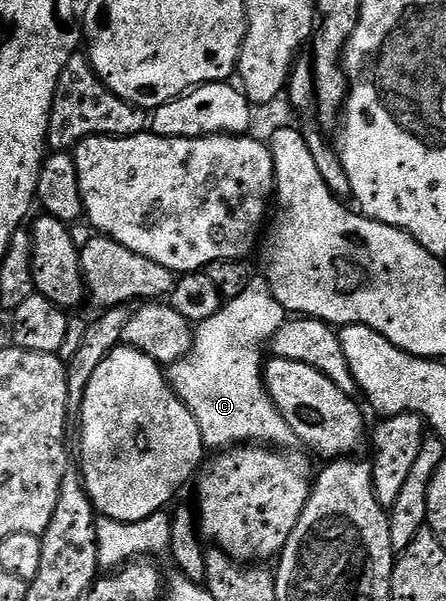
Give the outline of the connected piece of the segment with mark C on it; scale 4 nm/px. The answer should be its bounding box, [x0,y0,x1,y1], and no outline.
[168,283,298,451]

